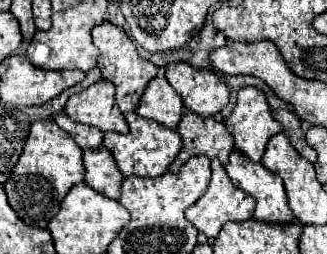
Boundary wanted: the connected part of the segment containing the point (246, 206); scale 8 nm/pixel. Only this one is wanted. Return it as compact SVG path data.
M213 159L211 161L211 171L213 171L213 177L211 177L211 185L209 185L207 193L193 207L187 209L185 217L187 217L189 223L193 223L207 237L217 237L217 233L221 231L221 227L227 221L247 221L247 219L251 219L253 209L255 209L255 201L253 201L253 197L249 197L245 191L241 191L239 187L235 187L231 183L231 179L227 177L225 167L221 165L221 161Z

